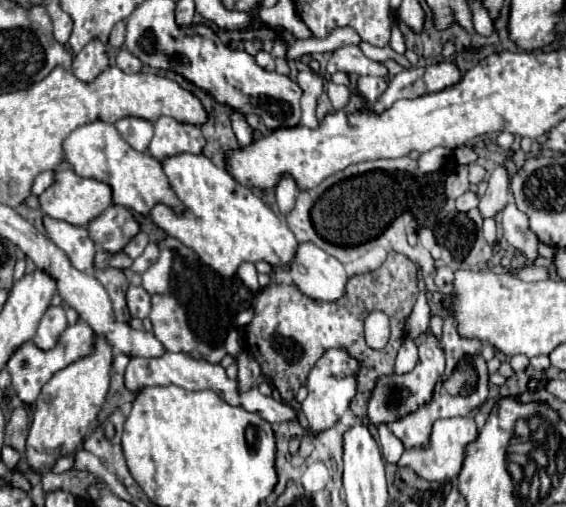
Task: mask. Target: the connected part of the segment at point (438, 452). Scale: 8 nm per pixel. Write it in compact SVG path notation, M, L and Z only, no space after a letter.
M455 417L455 419L439 419L433 425L431 447L429 449L409 449L397 461L397 467L411 467L421 479L427 481L449 481L459 475L459 469L465 459L465 447L477 439L477 425L473 417Z

